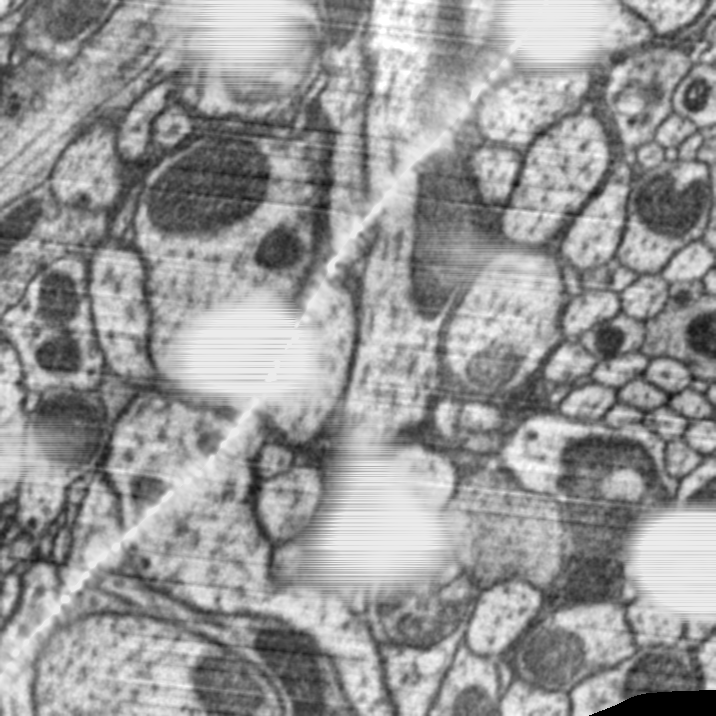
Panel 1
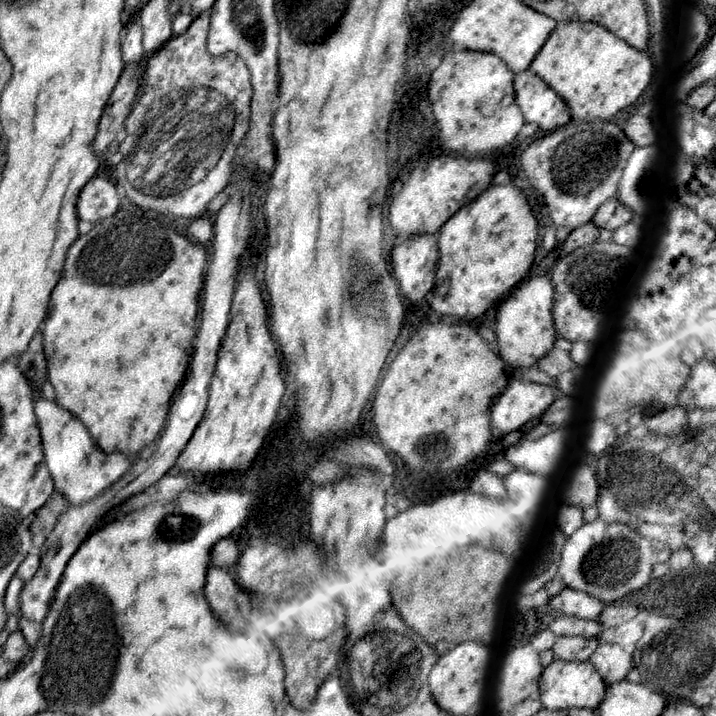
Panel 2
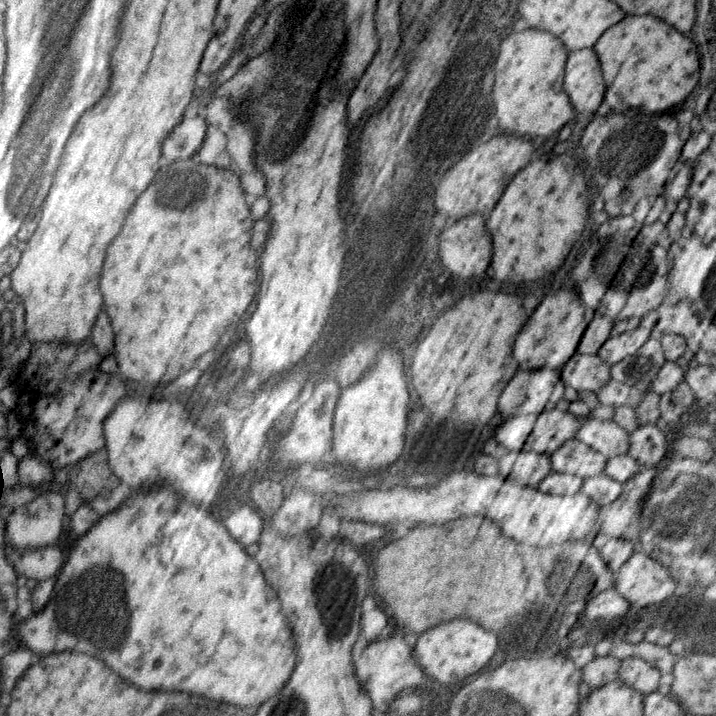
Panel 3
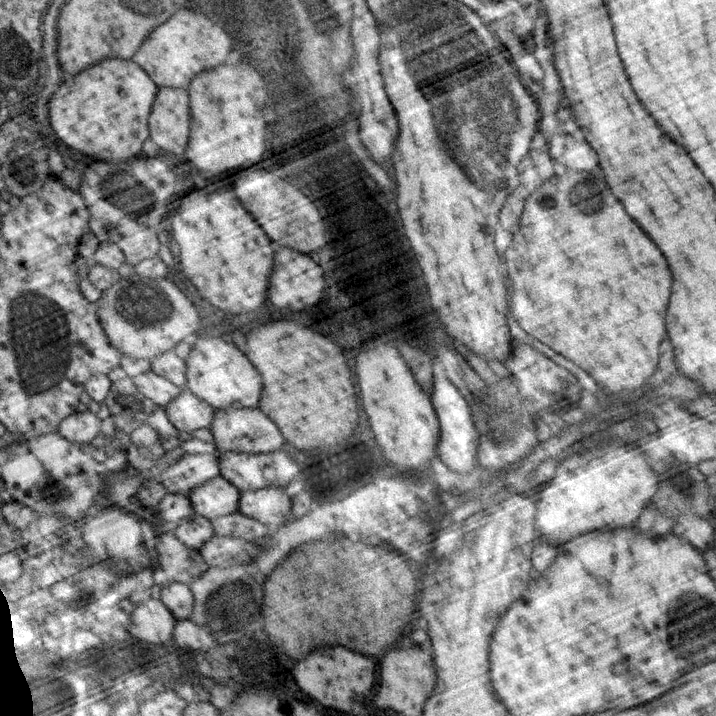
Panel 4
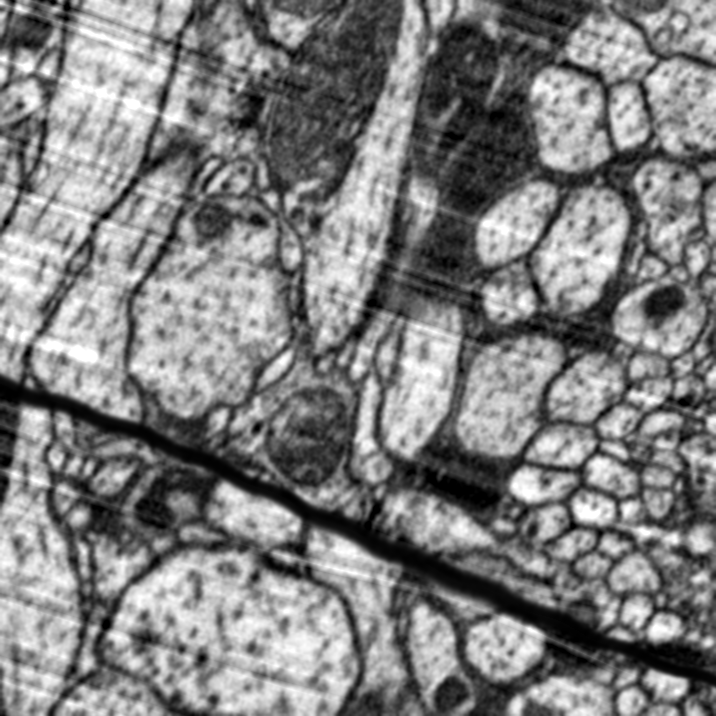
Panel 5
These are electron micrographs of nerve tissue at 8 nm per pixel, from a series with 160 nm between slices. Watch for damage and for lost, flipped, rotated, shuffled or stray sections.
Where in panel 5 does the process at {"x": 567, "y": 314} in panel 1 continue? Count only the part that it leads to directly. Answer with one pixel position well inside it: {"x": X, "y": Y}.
{"x": 566, "y": 446}

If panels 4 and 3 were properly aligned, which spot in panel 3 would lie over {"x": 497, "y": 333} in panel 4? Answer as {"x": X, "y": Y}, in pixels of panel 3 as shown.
{"x": 273, "y": 314}

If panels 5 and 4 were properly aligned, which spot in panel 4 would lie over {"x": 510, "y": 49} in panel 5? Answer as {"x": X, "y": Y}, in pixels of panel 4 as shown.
{"x": 285, "y": 45}

